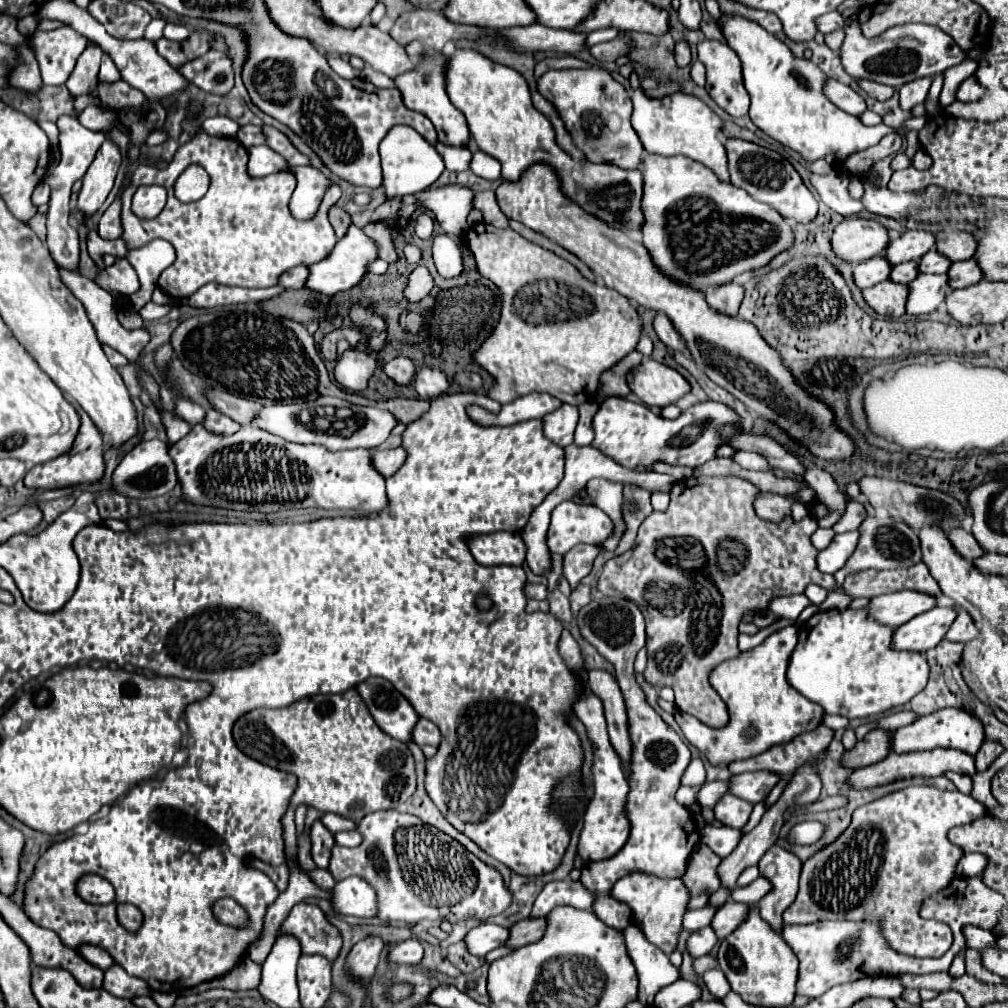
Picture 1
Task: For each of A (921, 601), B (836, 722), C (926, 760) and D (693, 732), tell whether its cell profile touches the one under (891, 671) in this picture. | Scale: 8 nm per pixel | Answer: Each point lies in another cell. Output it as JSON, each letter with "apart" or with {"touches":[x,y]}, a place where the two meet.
{"A":{"touches":[876,620]},"B":{"touches":[838,715]},"C":"apart","D":{"touches":[792,685]}}

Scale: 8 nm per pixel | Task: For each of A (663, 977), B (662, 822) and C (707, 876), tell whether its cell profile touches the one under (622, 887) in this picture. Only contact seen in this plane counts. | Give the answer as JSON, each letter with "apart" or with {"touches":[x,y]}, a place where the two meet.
{"A":{"touches":[648,939]},"B":{"touches":[637,872]},"C":{"touches":[685,887]}}

